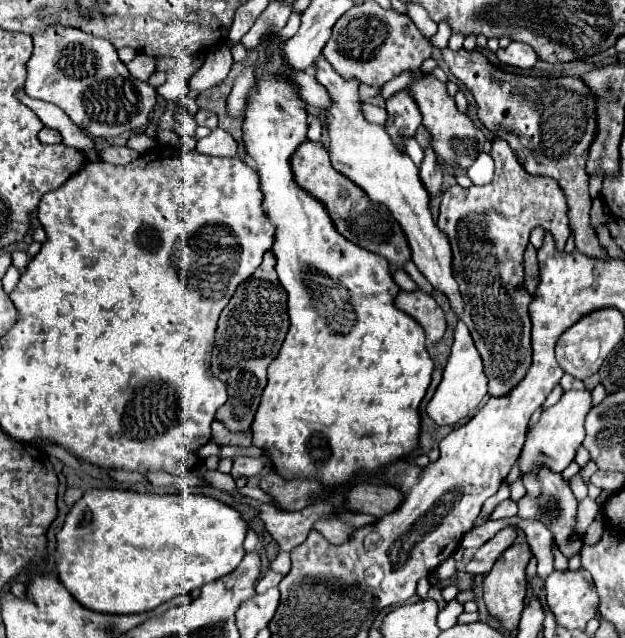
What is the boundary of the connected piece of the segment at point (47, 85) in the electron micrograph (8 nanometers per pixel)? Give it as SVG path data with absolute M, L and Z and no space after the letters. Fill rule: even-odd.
M47 27L45 33L41 35L33 35L33 43L35 43L35 51L27 63L27 85L25 85L25 93L33 99L41 99L41 101L49 101L57 107L61 107L67 117L81 127L89 137L117 137L125 131L135 131L143 125L147 125L149 113L155 107L155 87L151 87L145 81L135 79L127 67L119 61L115 47L105 41L105 39L97 39L93 35L87 35L79 29L71 29L71 27Z

